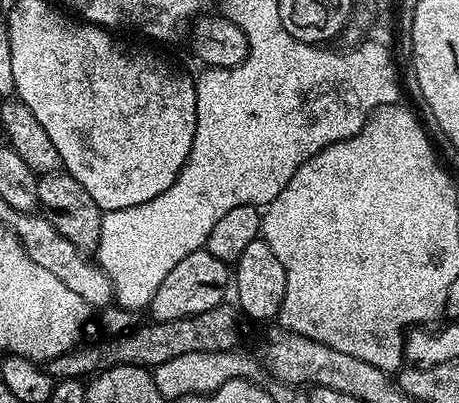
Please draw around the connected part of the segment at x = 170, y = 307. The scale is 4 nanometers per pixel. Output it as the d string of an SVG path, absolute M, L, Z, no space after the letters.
M206 249L190 253L190 257L182 257L182 261L178 261L178 265L170 269L166 281L162 281L158 293L154 293L150 304L150 312L152 311L153 315L151 318L160 323L206 313L207 310L214 309L229 298L233 279L233 268L218 257L214 257Z

